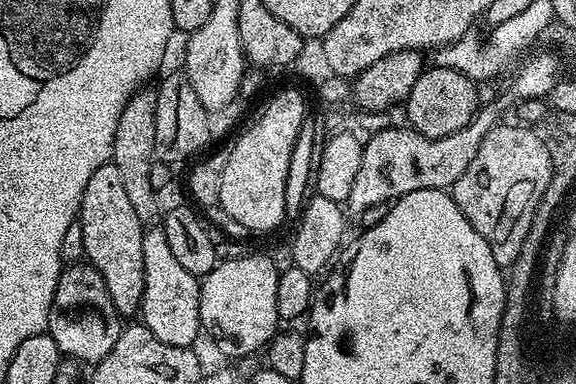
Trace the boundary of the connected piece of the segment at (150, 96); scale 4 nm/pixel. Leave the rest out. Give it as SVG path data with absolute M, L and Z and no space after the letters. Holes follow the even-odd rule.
M143 86L134 93L120 114L120 122L116 122L116 138L112 162L116 170L120 170L120 178L124 181L124 190L132 202L132 210L136 210L136 218L144 222L159 219L158 198L160 192L152 188L151 171L156 161L156 104L157 91L153 87ZM155 219L155 220L154 220Z

